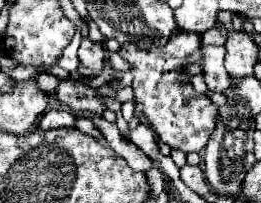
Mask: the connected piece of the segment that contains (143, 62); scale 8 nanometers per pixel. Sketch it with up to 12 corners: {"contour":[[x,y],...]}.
{"contour":[[197,34],[165,48],[119,52],[133,64],[133,90],[163,144],[205,148],[217,106],[197,94],[181,62]]}

